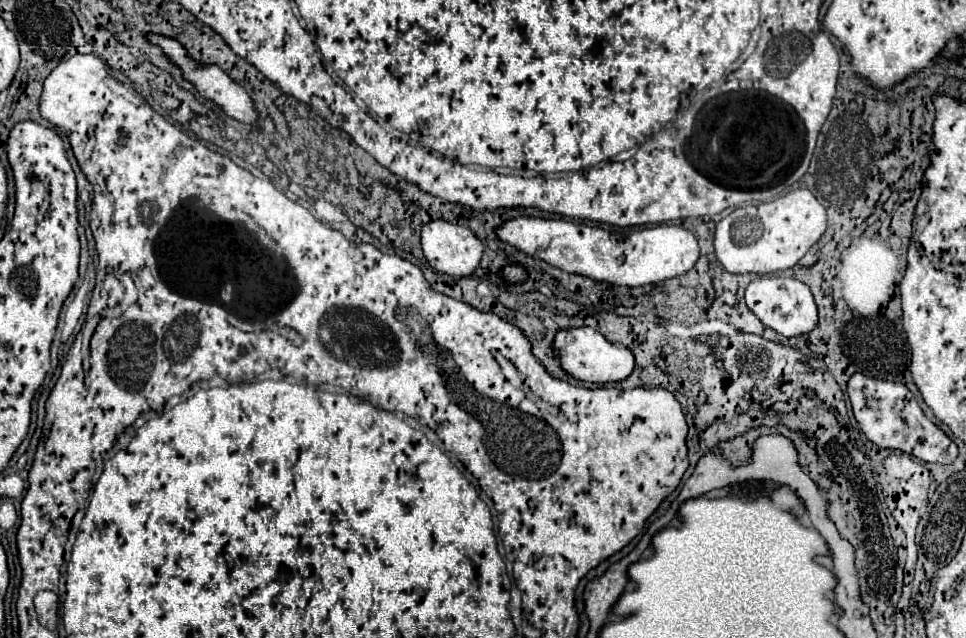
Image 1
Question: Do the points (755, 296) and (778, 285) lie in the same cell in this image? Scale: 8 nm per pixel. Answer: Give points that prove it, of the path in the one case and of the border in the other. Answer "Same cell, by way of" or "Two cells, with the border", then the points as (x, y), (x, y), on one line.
Same cell, by way of (765, 287)

